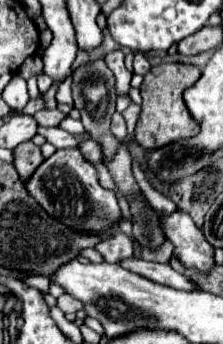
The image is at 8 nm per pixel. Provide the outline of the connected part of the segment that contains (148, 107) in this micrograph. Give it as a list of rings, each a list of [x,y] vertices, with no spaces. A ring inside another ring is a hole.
[[[157,64],[151,68],[149,74],[145,74],[141,84],[143,104],[141,104],[141,114],[135,126],[135,138],[143,150],[161,148],[173,140],[189,138],[197,134],[199,126],[191,118],[181,94],[185,88],[193,86],[199,76],[201,76],[201,70],[193,64]]]

